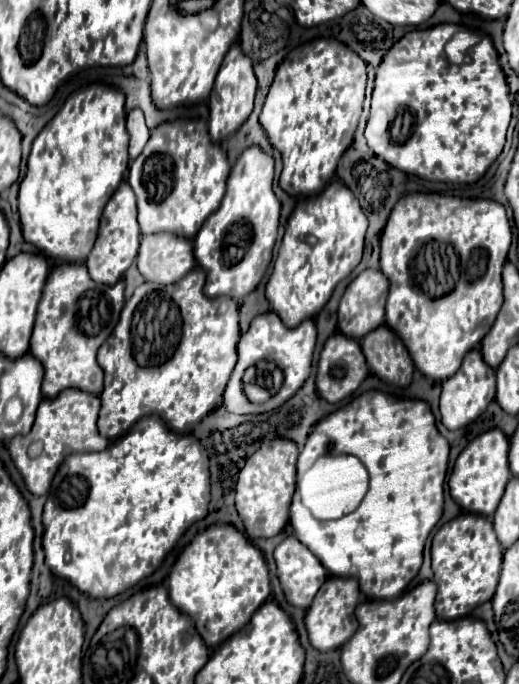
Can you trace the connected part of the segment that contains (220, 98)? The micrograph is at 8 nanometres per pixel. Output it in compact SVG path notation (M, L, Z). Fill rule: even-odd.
M234 43L230 47L230 51L224 57L224 63L218 71L214 89L210 93L210 121L208 121L208 129L210 129L210 137L212 141L222 141L224 137L228 137L230 133L234 133L252 113L254 107L254 95L256 95L256 75L254 75L254 67L250 57L246 57L240 49L238 43Z

